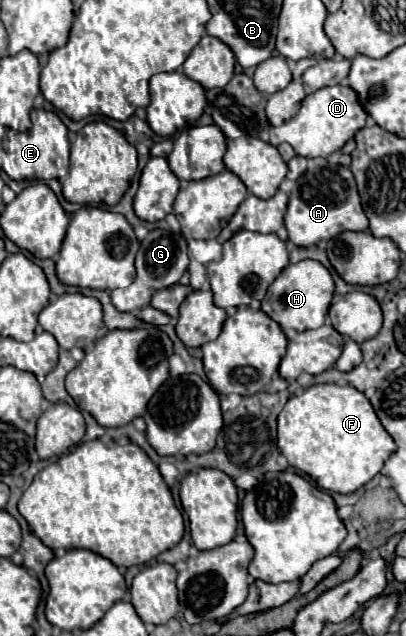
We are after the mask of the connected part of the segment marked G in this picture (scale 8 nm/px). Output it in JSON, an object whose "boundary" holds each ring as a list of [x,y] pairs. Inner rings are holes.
{"boundary":[[[164,229],[150,231],[146,235],[146,239],[140,243],[140,251],[136,255],[136,277],[134,277],[132,285],[126,289],[114,289],[110,293],[114,307],[118,311],[126,311],[126,313],[146,307],[150,303],[150,297],[156,291],[176,285],[178,279],[184,275],[186,267],[188,267],[188,249],[186,249],[184,237],[174,235],[172,231],[164,231]]]}

